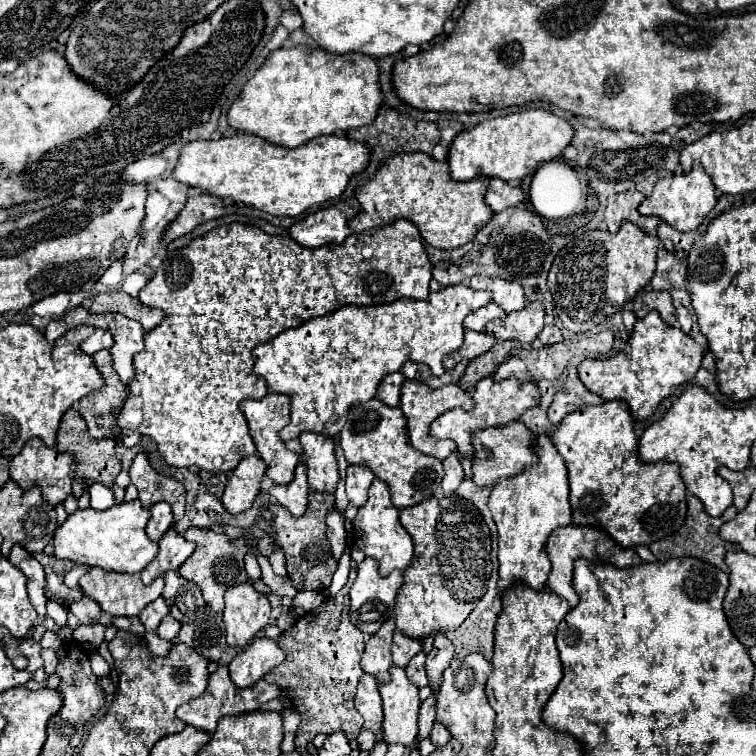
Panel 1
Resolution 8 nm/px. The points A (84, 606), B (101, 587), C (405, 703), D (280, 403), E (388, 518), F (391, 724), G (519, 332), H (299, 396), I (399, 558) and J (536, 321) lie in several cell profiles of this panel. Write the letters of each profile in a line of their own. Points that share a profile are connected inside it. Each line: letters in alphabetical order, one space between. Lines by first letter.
A
B
C F
D
E I
G J
H

